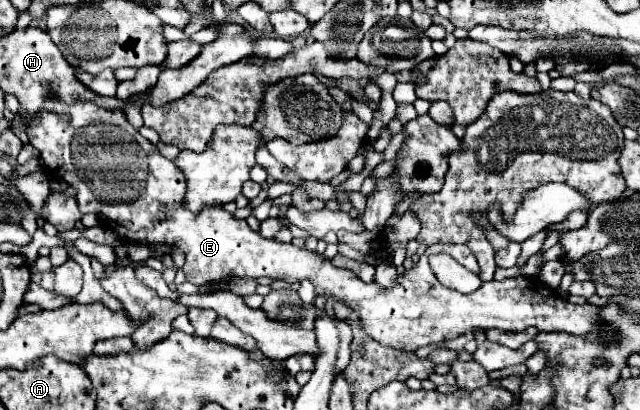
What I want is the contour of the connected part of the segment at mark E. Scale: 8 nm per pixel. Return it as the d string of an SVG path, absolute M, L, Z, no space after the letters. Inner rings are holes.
M46 98L40 114L24 114L24 118L28 122L28 140L40 152L44 168L48 174L60 176L76 190L82 214L104 216L122 242L180 248L186 256L182 269L192 284L229 281L234 276L268 276L284 278L286 282L310 278L316 286L316 294L336 296L360 314L368 336L384 346L402 350L416 350L432 342L454 340L466 332L488 328L522 332L532 326L538 332L566 332L574 336L596 334L602 342L620 342L622 338L618 330L612 330L612 326L602 320L602 306L574 306L538 278L520 278L520 282L518 278L482 282L472 294L460 294L458 290L446 288L434 276L428 258L446 252L458 264L474 272L474 264L478 262L472 250L462 244L428 246L420 262L406 272L406 276L400 276L394 288L380 288L362 282L350 270L336 268L330 260L306 248L262 238L244 220L236 220L220 206L206 206L206 210L194 214L182 206L186 194L182 170L178 170L172 160L164 158L154 144L142 138L122 110L102 110L100 106L94 106L94 102L68 104L60 98ZM116 196L124 196L124 200L116 200Z

